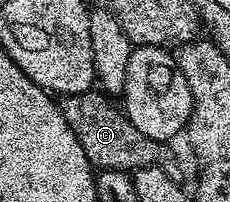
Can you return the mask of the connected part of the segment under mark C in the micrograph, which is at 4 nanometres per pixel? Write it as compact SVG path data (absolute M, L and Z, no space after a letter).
M90 88L81 94L66 94L59 105L71 132L79 140L87 160L98 171L124 170L136 172L146 170L148 166L159 166L172 182L181 182L181 166L173 155L172 145L154 142L152 138L143 136L135 124L131 124L120 105L112 106L110 99L100 89Z

